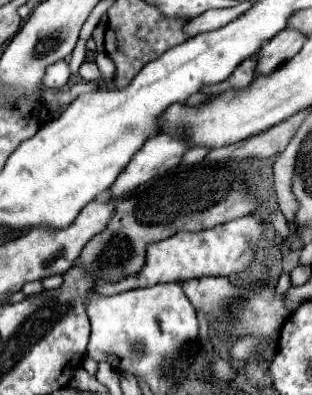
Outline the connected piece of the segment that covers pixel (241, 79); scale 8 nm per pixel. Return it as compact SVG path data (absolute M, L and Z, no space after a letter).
M256 55L250 57L250 59L246 59L246 61L234 71L234 75L230 75L224 83L206 87L204 93L218 95L218 93L224 93L224 91L228 91L228 89L242 89L242 87L248 87L250 81L254 79L254 69L256 69Z

